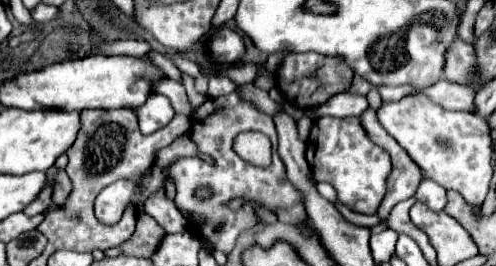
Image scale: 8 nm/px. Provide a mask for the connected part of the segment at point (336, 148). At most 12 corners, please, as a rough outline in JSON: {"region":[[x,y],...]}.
{"region":[[319,117],[307,163],[337,199],[375,213],[391,171],[357,117]]}

